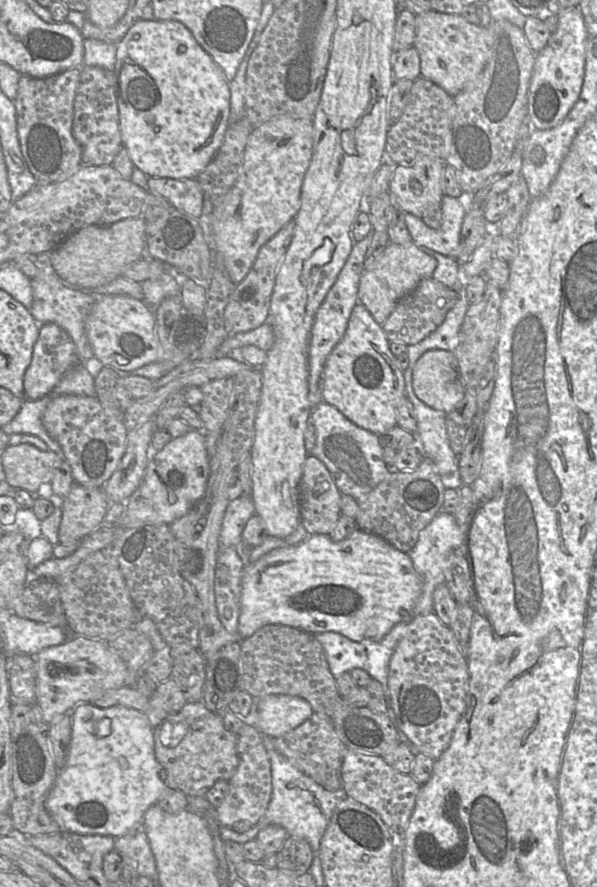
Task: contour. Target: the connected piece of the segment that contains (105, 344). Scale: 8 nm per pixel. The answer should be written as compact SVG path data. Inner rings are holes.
M95 295L85 329L94 356L106 367L131 372L158 361L159 339L155 315L143 300L126 295ZM114 354L126 358L127 364L120 365Z

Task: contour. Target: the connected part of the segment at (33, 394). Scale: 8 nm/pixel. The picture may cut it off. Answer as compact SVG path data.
M54 323L41 324L31 363L23 377L25 399L35 401L48 395L77 362L76 346L67 332Z

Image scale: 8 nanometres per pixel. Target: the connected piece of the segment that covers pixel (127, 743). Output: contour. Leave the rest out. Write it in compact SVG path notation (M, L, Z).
M93 704L76 705L71 711L71 722L72 736L67 759L57 771L57 778L46 799L46 809L60 830L119 837L142 822L148 808L157 804L167 790L159 777L159 771L164 768L155 757L154 728L144 712L121 705L108 708Z

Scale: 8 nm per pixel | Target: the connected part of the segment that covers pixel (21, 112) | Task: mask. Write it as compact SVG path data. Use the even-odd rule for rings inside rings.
M81 67L44 78L21 75L16 108L17 134L21 152L37 183L60 182L75 174L82 163L81 147L73 135L74 99Z

